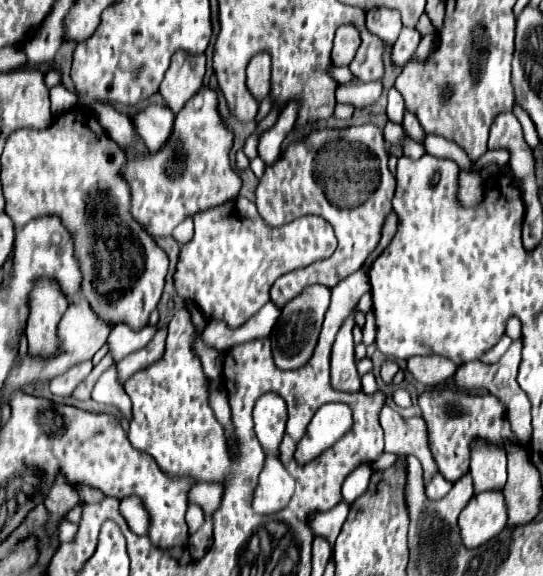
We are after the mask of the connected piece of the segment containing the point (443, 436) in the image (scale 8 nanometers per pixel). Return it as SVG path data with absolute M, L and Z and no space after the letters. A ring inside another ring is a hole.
M433 390L422 393L418 398L418 404L422 411L422 417L426 421L428 430L428 442L431 449L431 454L437 462L437 468L439 468L439 474L447 480L447 482L457 482L463 474L469 472L469 458L471 458L471 442L473 440L483 440L485 444L495 444L499 448L505 448L505 442L515 442L527 449L527 444L521 442L513 432L511 432L511 426L509 426L509 420L507 420L507 410L503 408L503 404L499 402L499 398L491 396L491 394L485 394L485 396L471 396L471 394L463 394L459 390ZM450 404L459 404L461 410L459 414L450 414L447 412L450 409Z

